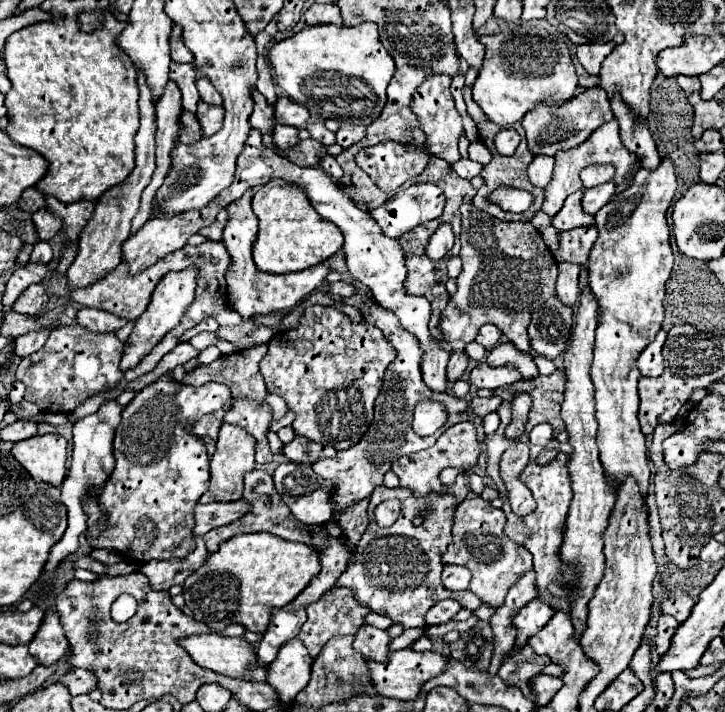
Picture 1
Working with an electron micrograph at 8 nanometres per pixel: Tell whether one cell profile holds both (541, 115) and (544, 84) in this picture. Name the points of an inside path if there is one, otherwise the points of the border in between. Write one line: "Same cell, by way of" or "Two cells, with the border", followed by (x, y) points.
Two cells, with the border (520, 122), (539, 103), (558, 107), (561, 103), (565, 103), (572, 96), (575, 96), (575, 93), (579, 90)

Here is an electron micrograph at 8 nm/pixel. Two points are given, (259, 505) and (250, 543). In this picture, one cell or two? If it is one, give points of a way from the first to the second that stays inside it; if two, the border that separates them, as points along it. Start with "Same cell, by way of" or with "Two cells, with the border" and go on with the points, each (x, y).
Two cells, with the border (209, 554), (217, 552), (220, 544), (234, 536), (269, 532), (284, 538), (284, 540), (303, 542), (319, 555)

